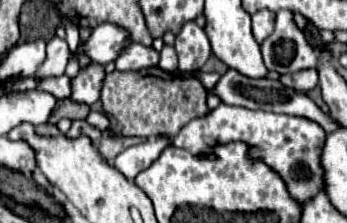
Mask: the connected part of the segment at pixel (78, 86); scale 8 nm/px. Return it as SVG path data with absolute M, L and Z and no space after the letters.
M91 63L89 67L81 69L79 75L75 79L71 79L71 87L73 87L71 99L77 103L87 103L87 105L93 105L95 101L99 101L103 77L105 77L103 65Z

